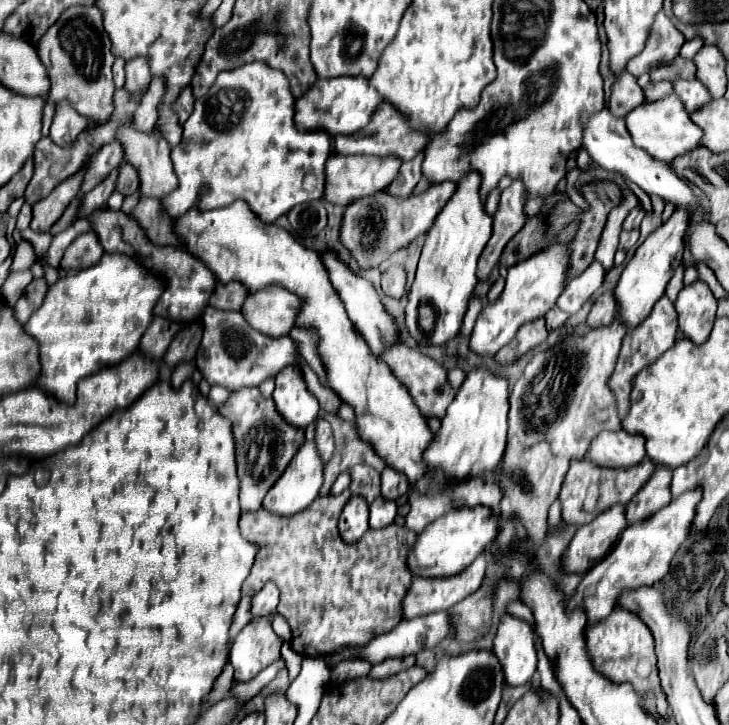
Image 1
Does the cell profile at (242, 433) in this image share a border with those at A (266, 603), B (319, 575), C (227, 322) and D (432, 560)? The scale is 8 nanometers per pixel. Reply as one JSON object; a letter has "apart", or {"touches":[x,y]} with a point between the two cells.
{"A":"apart","B":{"touches":[252,510]},"C":{"touches":[244,387]},"D":"apart"}

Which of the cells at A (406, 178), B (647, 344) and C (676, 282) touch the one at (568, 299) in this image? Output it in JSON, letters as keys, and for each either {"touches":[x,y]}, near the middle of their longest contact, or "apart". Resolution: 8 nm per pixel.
{"A":"apart","B":"apart","C":"apart"}

